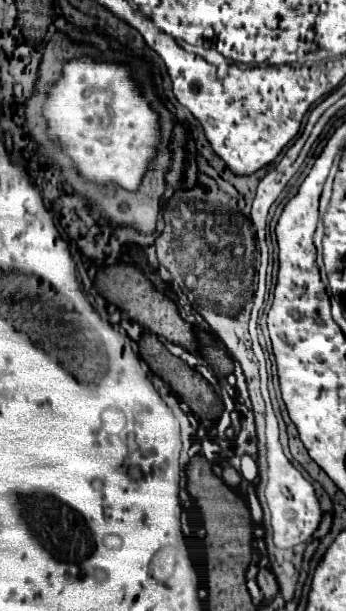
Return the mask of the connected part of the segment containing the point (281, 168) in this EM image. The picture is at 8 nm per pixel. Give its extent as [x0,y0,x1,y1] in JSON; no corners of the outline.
[252,161,302,237]

